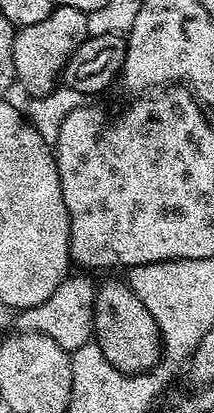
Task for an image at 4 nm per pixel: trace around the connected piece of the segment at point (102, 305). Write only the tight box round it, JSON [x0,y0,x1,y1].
[93,278,163,375]

